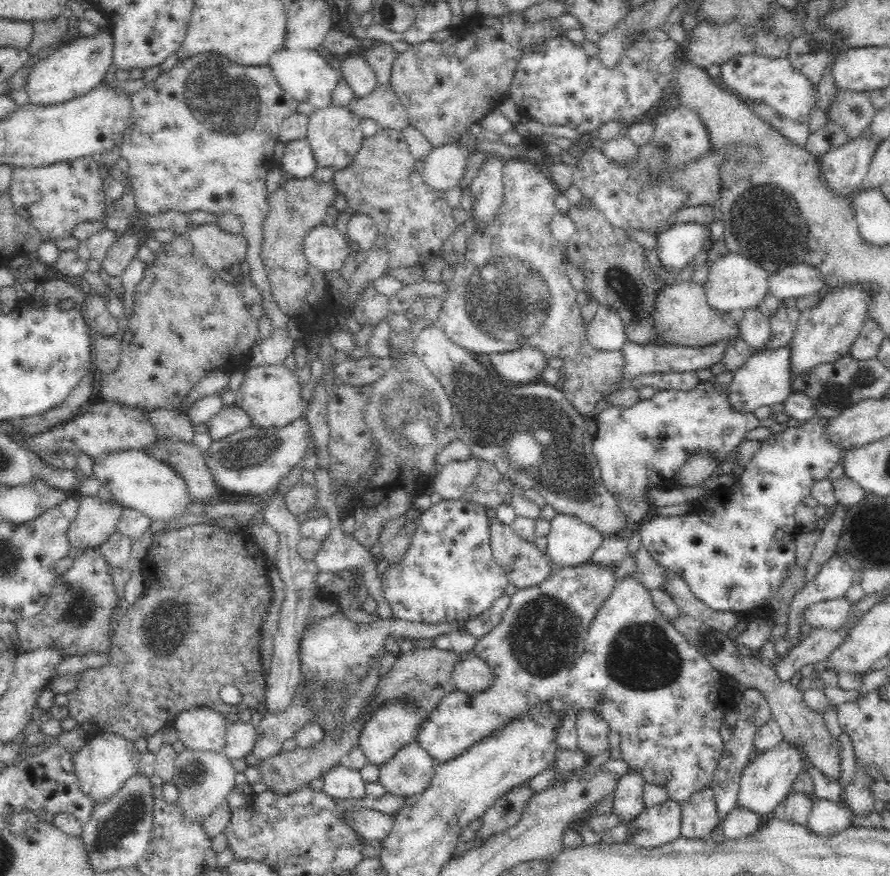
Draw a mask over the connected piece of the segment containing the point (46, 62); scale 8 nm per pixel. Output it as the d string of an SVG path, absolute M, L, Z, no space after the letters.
M109 27L100 28L101 33L93 37L84 36L70 45L62 45L53 54L39 59L29 68L24 91L30 105L53 106L70 102L90 92L100 81L110 64L114 63L113 40Z

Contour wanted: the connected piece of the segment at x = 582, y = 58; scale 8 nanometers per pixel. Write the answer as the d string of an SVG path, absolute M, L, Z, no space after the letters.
M662 28L653 30L649 36L640 36L632 46L624 47L620 62L614 69L606 68L598 57L590 59L583 47L563 36L546 39L540 45L541 47L532 45L522 49L508 89L509 98L518 105L521 115L535 118L543 126L570 126L585 138L614 120L621 121L623 128L628 128L636 118L654 108L664 88L669 86L669 80L673 79L673 62L681 51L680 44L668 37Z

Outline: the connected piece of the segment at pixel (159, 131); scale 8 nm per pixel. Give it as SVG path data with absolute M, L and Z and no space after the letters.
M216 51L201 52L192 56L184 57L180 59L172 68L163 70L154 80L148 81L144 88L131 94L131 100L133 103L133 126L135 128L131 131L131 134L125 139L125 142L119 147L120 157L128 163L128 179L132 183L133 199L135 200L136 208L142 212L146 212L150 215L161 213L161 212L182 212L187 213L193 210L206 210L212 214L220 214L226 211L230 211L242 221L244 221L243 236L246 238L248 243L248 250L246 250L245 260L247 260L250 271L249 278L252 280L254 286L258 287L262 291L262 297L264 297L264 309L266 314L270 318L271 324L274 327L273 335L262 341L260 344L252 346L252 352L250 352L250 361L248 364L252 367L269 364L280 364L284 362L284 357L290 353L295 346L295 341L287 337L285 332L286 316L280 309L279 306L274 302L273 296L270 294L270 281L266 267L262 262L262 242L263 242L263 222L265 216L270 210L270 201L268 192L267 174L272 167L276 165L274 156L274 149L279 142L279 129L282 122L290 116L290 114L297 113L297 107L299 102L290 96L286 95L286 92L282 90L282 87L278 84L276 77L274 76L273 70L269 65L262 66L246 66L228 59L228 55L218 53Z

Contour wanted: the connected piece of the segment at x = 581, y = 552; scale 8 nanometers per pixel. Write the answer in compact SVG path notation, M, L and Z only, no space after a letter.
M560 513L550 520L547 555L559 568L591 560L605 536L592 525L570 513Z

